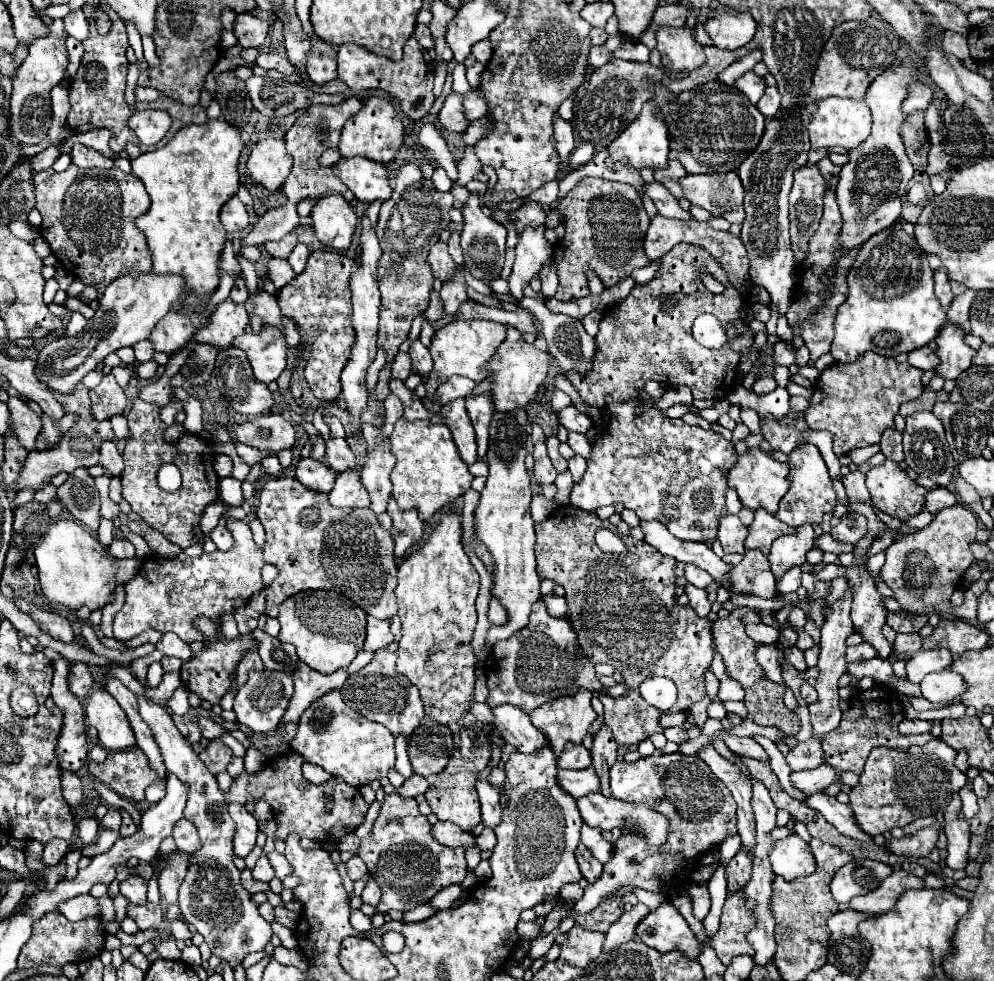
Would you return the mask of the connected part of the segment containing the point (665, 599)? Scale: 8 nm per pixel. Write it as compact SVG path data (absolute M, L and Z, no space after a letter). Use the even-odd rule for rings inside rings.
M573 505L557 507L543 523L535 525L537 543L535 543L535 555L537 555L537 573L539 577L549 577L555 583L559 583L565 589L565 599L569 603L569 621L579 637L579 643L585 651L585 655L593 663L611 663L617 671L621 671L625 683L629 685L627 693L621 697L599 697L599 701L605 707L605 725L613 731L613 737L619 745L631 745L641 743L653 733L661 733L659 717L663 715L657 707L647 705L647 701L639 693L641 681L647 677L667 677L671 679L677 689L679 697L677 703L669 709L675 711L687 711L693 703L703 699L707 695L705 691L705 677L703 673L713 661L715 645L713 645L713 633L711 633L711 621L700 618L692 607L677 605L675 597L675 563L669 557L663 557L657 549L651 549L645 541L633 539L633 537L621 537L623 543L629 547L629 555L623 557L611 557L599 551L595 543L595 531L599 527L613 527L609 521L601 521L595 512L583 511Z

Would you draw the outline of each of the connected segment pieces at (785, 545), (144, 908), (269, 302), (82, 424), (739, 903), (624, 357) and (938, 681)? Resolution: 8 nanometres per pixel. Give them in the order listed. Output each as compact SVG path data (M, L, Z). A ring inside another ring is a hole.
M801 525L797 527L795 533L779 537L767 555L771 563L773 575L779 579L789 567L803 565L805 563L805 553L813 547L813 527L811 525Z
M153 903L129 905L127 915L139 925L139 929L155 929L163 919L163 907Z
M257 291L257 295L253 297L253 303L255 303L255 311L251 315L253 333L263 329L263 325L273 325L273 327L281 329L281 333L283 333L283 319L285 317L277 305L277 297L273 297L265 291Z
M79 383L75 387L75 393L71 395L63 395L63 393L55 393L55 389L49 389L53 393L53 397L63 403L63 411L65 413L73 413L77 417L75 425L61 437L61 441L53 447L53 449L47 449L47 451L35 451L35 453L29 453L21 473L19 473L19 485L15 487L17 491L23 489L23 487L33 487L33 489L41 489L49 483L49 479L53 475L57 475L59 471L67 471L67 473L73 473L75 469L79 467L93 467L99 463L99 447L103 441L109 441L113 439L113 431L111 431L111 425L109 421L103 421L103 423L97 423L93 417L91 417L91 401L89 401L89 391Z
M743 891L727 893L727 901L723 905L721 915L721 927L719 931L707 941L709 947L715 949L721 963L729 965L731 957L747 953L755 955L747 941L747 933L755 927L755 913L747 909L747 897L743 897Z
M675 245L659 263L651 283L633 287L629 297L621 305L611 307L601 319L591 369L587 373L563 373L591 407L603 409L611 399L627 401L637 397L647 379L665 385L689 385L695 399L723 399L733 391L739 353L731 345L725 345L725 349L701 347L691 335L691 325L697 315L713 313L727 327L727 337L737 337L739 331L733 321L741 317L747 295L731 285L725 267L711 253L695 245ZM705 265L725 283L723 295L713 295L699 281L699 269ZM679 353L685 355L685 361L679 359Z
M949 669L929 673L921 681L921 693L931 703L947 703L959 697L965 691L965 687L967 687L965 681L957 673L951 673Z

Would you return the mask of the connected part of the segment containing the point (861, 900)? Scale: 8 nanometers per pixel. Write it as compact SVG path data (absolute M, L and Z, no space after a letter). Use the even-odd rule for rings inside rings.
M893 871L875 891L853 897L849 905L853 911L877 915L877 913L885 913L887 909L891 909L903 891L921 889L921 887L923 887L923 879L911 873L905 873L905 871Z

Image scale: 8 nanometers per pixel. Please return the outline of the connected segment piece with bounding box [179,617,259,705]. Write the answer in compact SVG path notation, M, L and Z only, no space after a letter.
M197 617L193 621L193 625L195 625L195 629L199 629L207 637L207 641L205 641L205 647L199 653L193 653L193 657L181 665L181 671L179 671L181 673L181 681L183 681L183 687L187 687L191 693L197 693L203 701L209 701L211 705L217 705L221 701L221 697L229 691L231 675L237 669L239 661L251 649L257 649L259 643L251 635L239 635L237 639L227 639L217 629L215 621L207 619L207 617Z

